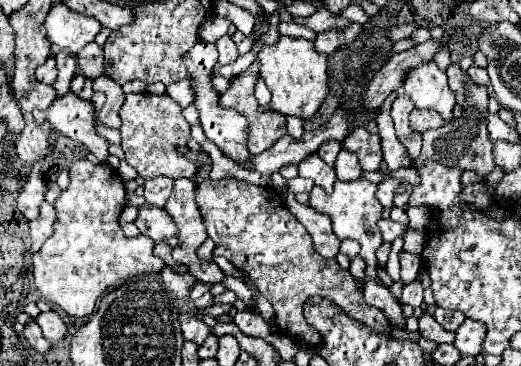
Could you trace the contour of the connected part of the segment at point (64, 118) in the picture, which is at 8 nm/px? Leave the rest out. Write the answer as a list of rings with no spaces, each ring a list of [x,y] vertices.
[[[67,92],[67,96],[57,98],[47,110],[35,112],[35,118],[39,124],[47,122],[55,132],[79,140],[89,152],[97,156],[97,160],[105,162],[109,158],[107,140],[95,134],[91,102],[81,100],[75,94]]]

